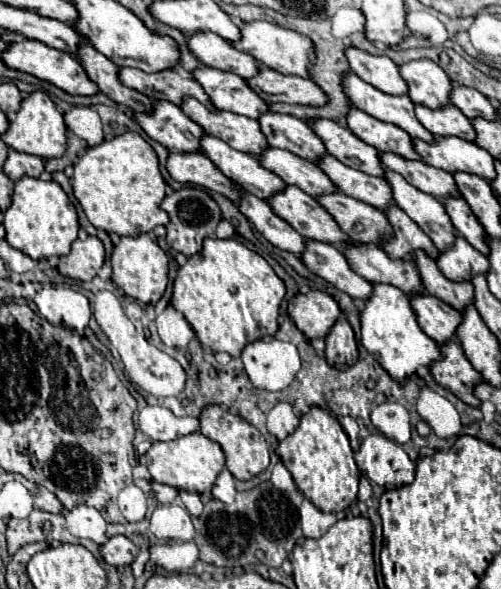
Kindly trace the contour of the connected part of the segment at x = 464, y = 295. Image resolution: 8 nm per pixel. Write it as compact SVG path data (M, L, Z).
M417 251L415 259L417 259L417 269L421 271L421 279L423 279L427 293L435 295L437 299L445 301L457 311L465 309L465 305L473 305L473 285L469 281L463 281L463 283L449 281L437 269L437 263L429 259L423 251Z

